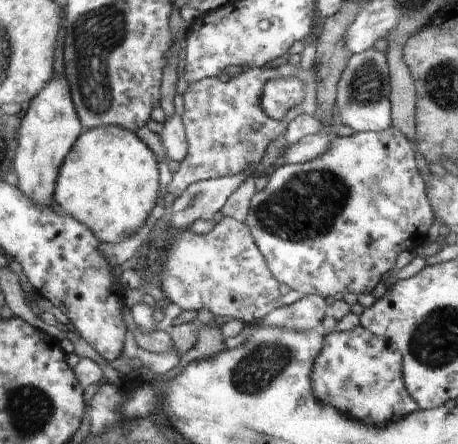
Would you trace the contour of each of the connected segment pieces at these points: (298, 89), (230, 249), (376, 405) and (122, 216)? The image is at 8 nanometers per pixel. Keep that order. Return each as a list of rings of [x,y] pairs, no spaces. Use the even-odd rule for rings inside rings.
[[[296,78],[268,79],[265,82],[261,105],[274,120],[280,120],[290,108],[298,106],[306,98],[306,92],[306,86]]]
[[[226,216],[208,234],[198,236],[192,231],[184,230],[170,242],[166,256],[164,256],[164,272],[162,272],[160,287],[170,302],[178,304],[183,311],[208,311],[214,316],[227,316],[230,319],[238,319],[246,323],[252,321],[258,323],[272,315],[278,308],[284,307],[281,301],[282,294],[278,290],[279,283],[273,276],[257,242],[253,239],[249,226],[236,218]]]
[[[362,326],[346,332],[332,331],[325,335],[324,350],[318,355],[316,366],[313,367],[312,379],[318,400],[361,420],[362,424],[384,428],[386,424],[402,420],[404,416],[420,410],[417,401],[410,396],[405,386],[404,354],[401,349],[393,340],[379,337]]]
[[[99,126],[82,132],[74,143],[60,170],[60,178],[56,186],[56,202],[64,213],[69,213],[74,220],[82,221],[90,228],[101,243],[122,242],[138,232],[149,222],[150,210],[156,206],[156,198],[160,192],[158,180],[158,160],[142,140],[134,132],[119,126]]]

